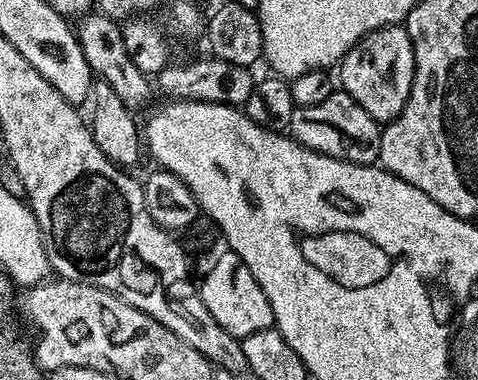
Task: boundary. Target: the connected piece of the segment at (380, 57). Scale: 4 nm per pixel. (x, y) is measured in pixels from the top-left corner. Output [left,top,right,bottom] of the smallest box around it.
[338,26,416,123]

